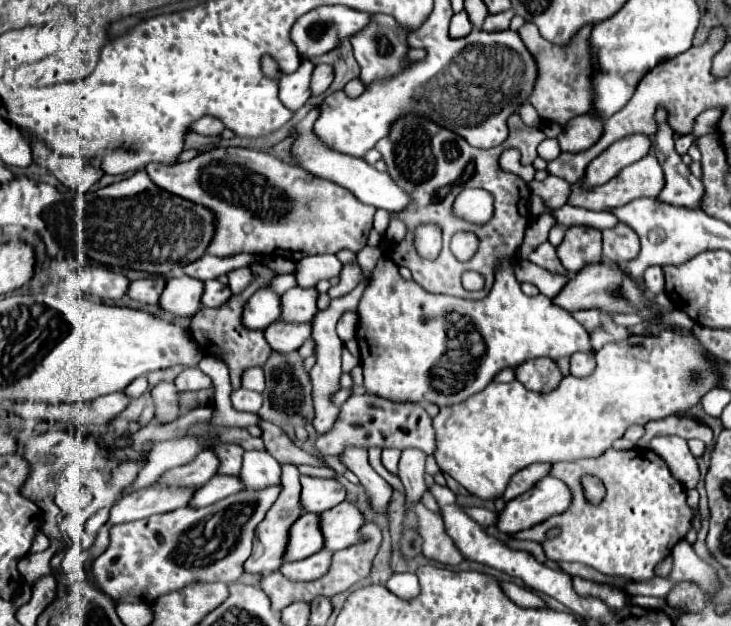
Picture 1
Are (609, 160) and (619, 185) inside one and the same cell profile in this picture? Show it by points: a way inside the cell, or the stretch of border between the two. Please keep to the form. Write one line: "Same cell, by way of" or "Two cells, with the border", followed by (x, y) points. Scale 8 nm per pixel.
Two cells, with the border (578, 182), (584, 190), (597, 188), (610, 181), (614, 176), (617, 176), (626, 166), (634, 164), (634, 162), (641, 160), (644, 156), (649, 155)

